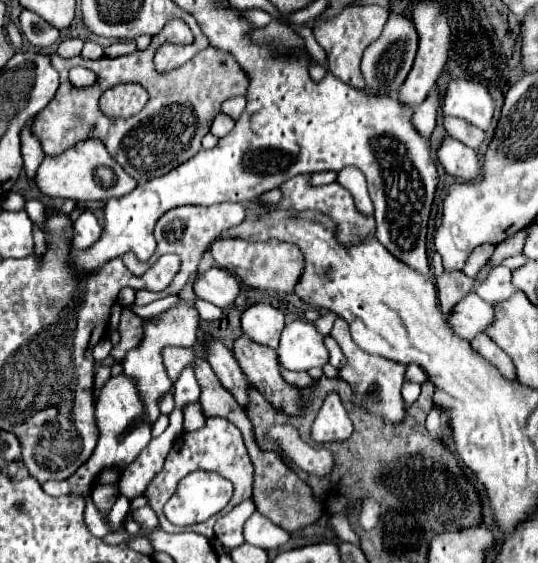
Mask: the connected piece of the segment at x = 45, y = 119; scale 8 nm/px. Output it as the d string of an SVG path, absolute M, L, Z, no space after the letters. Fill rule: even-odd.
M159 34L153 38L147 50L137 50L121 58L87 60L83 56L75 56L65 60L53 54L51 62L61 74L61 86L47 108L37 114L33 124L33 134L41 140L43 152L47 156L57 156L59 152L63 154L65 150L75 146L79 140L97 138L105 144L107 152L121 164L121 168L135 180L163 176L193 158L201 150L201 140L209 132L215 116L221 112L221 104L229 100L229 96L245 96L249 80L245 70L233 56L213 46L195 54L187 64L171 72L157 72L153 66L157 48ZM73 66L93 70L97 74L97 82L89 88L73 88L69 82L69 70ZM121 82L145 84L151 100L139 114L117 120L101 112L99 98L107 88Z

